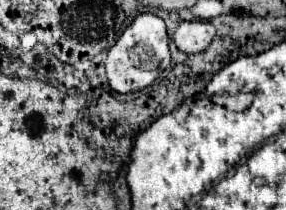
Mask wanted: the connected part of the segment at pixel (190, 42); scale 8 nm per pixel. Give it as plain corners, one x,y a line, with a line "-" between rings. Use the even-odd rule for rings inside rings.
181,21
173,35
173,41
183,53
193,55
207,49
213,37
215,27
209,21

